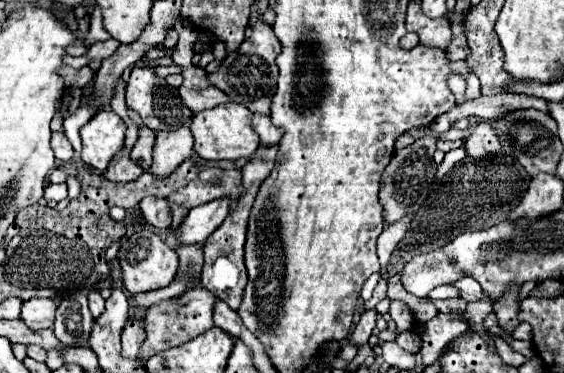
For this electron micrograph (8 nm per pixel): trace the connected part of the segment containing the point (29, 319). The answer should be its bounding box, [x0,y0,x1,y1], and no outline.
[22,299,56,331]

